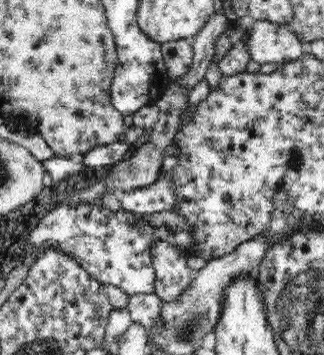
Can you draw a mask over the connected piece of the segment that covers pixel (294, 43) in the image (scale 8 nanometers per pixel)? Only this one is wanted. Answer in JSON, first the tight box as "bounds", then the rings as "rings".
{"bounds":[245,20,307,65],"rings":[[[266,20],[256,21],[245,30],[246,48],[251,60],[263,64],[284,65],[300,60],[307,50],[297,34],[284,25]]]}

